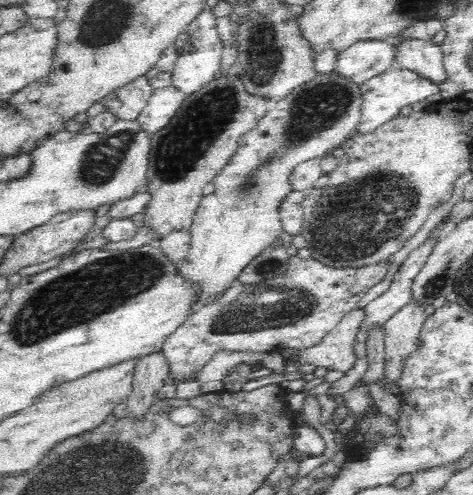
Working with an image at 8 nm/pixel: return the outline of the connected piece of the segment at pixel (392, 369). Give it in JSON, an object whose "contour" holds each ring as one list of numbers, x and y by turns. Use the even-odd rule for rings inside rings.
{"contour":[[412,299,385,320,385,376,388,382,398,378,402,361,416,346,424,321,426,304]]}

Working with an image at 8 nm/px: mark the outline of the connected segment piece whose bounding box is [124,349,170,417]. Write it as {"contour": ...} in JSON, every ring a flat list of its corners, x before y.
{"contour":[[162,349,134,361,131,391,124,397,132,415,141,416,169,373,170,363]]}

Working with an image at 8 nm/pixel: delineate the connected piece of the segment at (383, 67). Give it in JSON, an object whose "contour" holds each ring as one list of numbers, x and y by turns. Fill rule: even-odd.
{"contour":[[387,39,357,40,341,50,336,72,349,76,361,86,368,78,391,69,395,62,395,46]]}

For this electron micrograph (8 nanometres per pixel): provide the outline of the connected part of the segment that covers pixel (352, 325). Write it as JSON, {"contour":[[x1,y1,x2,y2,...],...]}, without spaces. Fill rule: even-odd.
{"contour":[[356,305,319,344,301,350,299,356,306,363,324,366,327,369,343,372,354,370,357,358,352,344,366,316,366,307]]}

